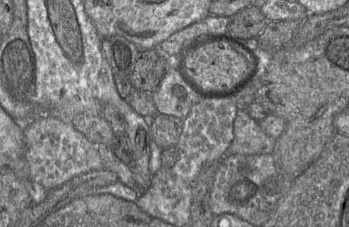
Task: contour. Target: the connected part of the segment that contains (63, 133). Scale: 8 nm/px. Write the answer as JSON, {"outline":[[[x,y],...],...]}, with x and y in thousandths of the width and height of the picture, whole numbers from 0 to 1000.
{"outline":[[[120,502],[66,568],[66,599],[69,692],[86,784],[138,841],[166,828],[229,767],[304,744],[330,762],[341,802],[381,833],[395,855],[395,872],[418,846],[355,714],[335,692],[332,705],[298,709],[275,639],[223,577],[206,542],[189,542],[143,502]]]}

